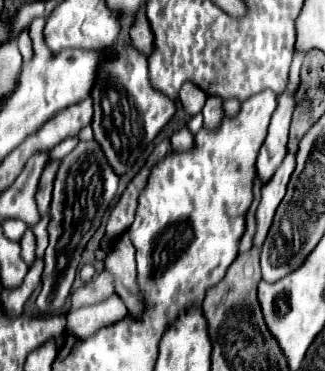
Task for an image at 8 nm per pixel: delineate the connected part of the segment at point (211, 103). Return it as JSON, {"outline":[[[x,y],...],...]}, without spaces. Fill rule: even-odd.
{"outline":[[[209,96],[205,106],[203,106],[203,118],[205,118],[205,130],[215,132],[219,130],[223,118],[225,118],[225,110],[223,110],[223,98],[217,96]]]}

